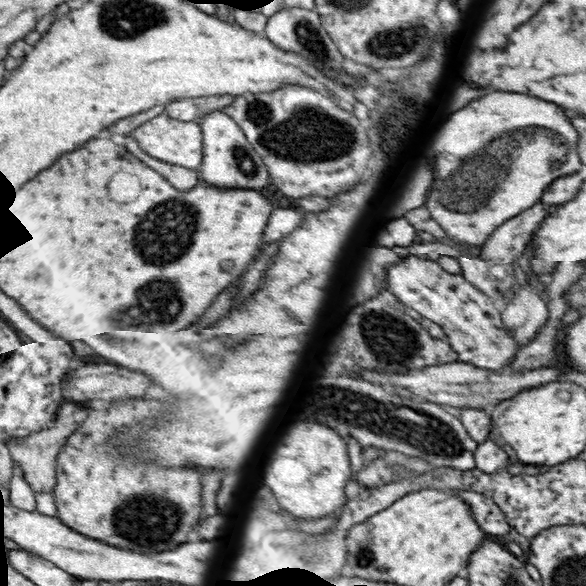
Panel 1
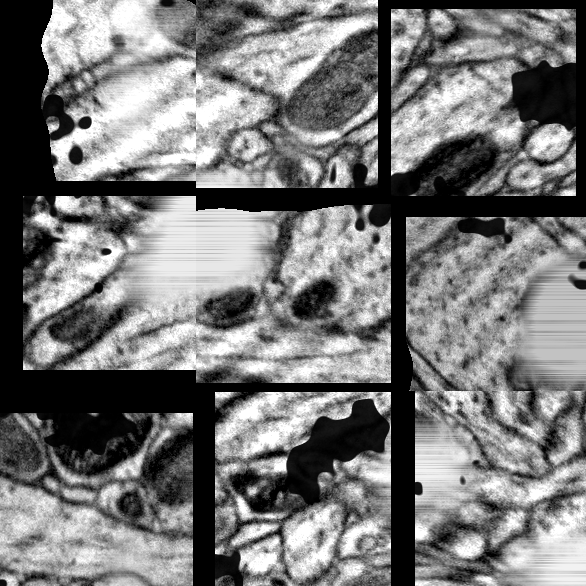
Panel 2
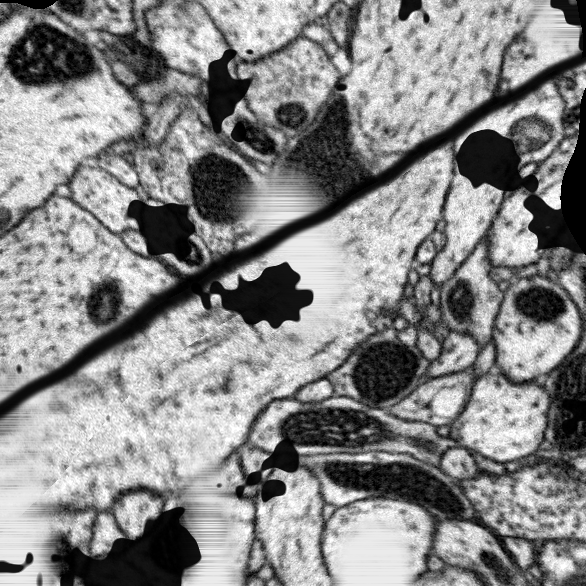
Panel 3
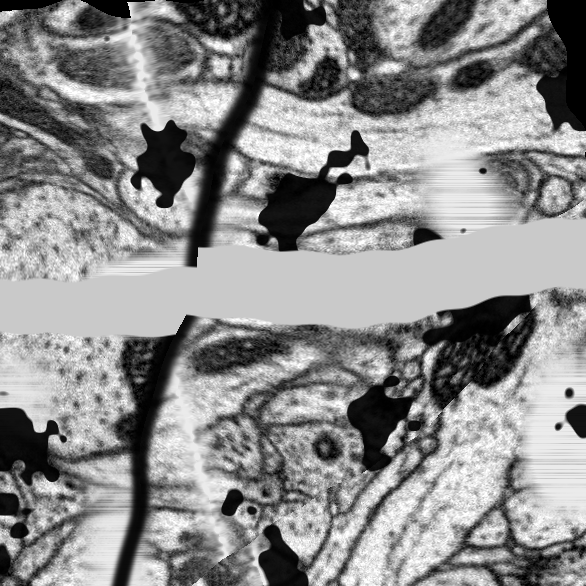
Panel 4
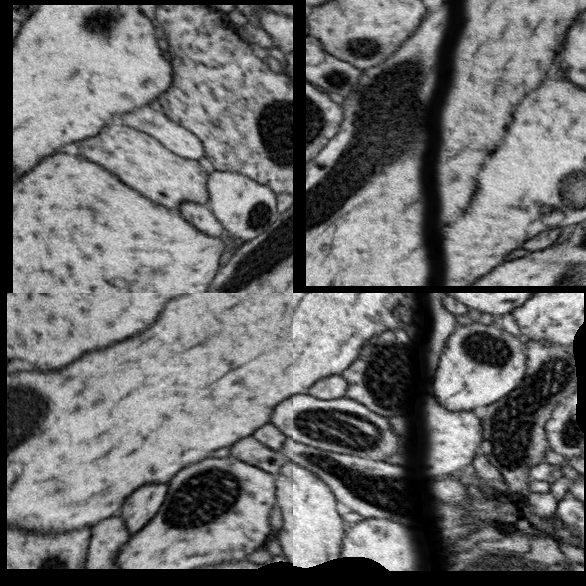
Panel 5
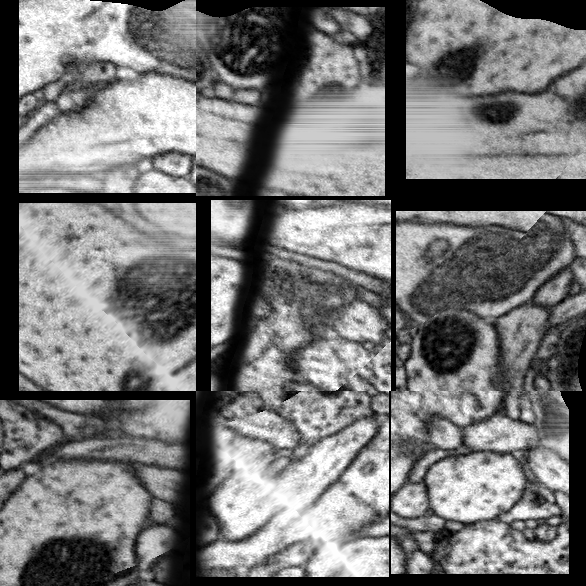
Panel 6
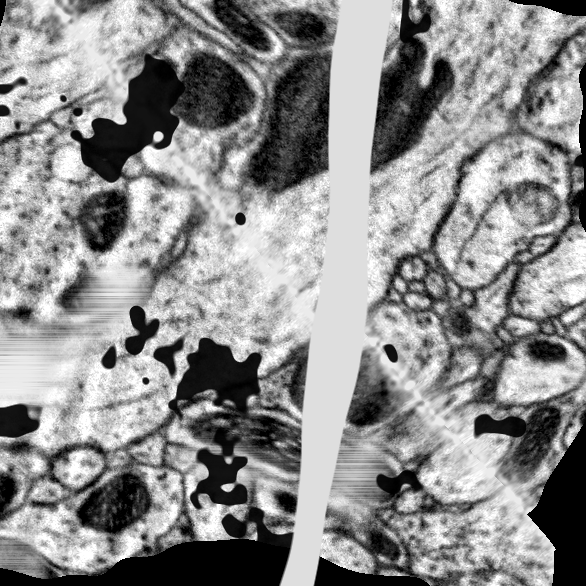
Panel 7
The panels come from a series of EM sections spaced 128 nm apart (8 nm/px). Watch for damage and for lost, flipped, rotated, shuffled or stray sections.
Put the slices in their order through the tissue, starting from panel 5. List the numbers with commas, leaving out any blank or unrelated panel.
5, 3, 7, 1, 2, 6, 4

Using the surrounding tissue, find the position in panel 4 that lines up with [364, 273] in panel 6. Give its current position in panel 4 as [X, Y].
[381, 233]

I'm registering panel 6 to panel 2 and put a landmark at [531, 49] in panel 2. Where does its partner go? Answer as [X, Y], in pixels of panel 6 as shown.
[105, 458]

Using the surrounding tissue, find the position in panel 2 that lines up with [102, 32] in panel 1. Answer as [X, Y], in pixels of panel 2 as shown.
[144, 85]

